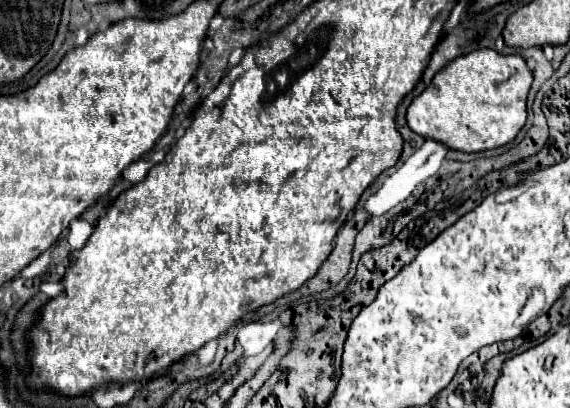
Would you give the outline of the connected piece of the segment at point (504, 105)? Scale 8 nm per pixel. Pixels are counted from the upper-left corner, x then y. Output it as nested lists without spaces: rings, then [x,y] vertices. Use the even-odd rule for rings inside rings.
[[[490,48],[474,50],[452,60],[430,86],[408,106],[408,126],[452,150],[482,152],[500,148],[516,138],[526,124],[526,96],[532,86],[532,70],[518,54],[498,54]]]

